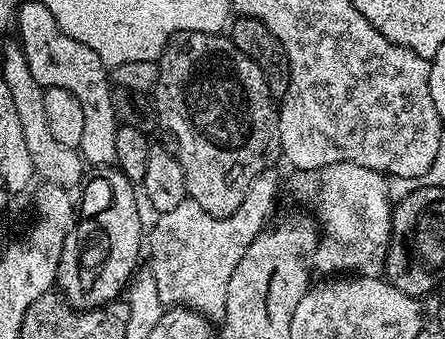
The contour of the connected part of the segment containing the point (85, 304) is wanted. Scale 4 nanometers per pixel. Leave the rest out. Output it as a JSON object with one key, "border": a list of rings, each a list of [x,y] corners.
{"border":[[[116,166],[107,167],[96,172],[97,179],[90,178],[84,184],[85,192],[79,199],[79,214],[69,230],[67,241],[63,241],[63,257],[59,257],[56,290],[79,311],[92,311],[95,307],[103,307],[112,303],[117,295],[128,288],[139,264],[143,259],[143,231],[141,235],[141,211],[137,208],[137,195],[134,184]]]}

